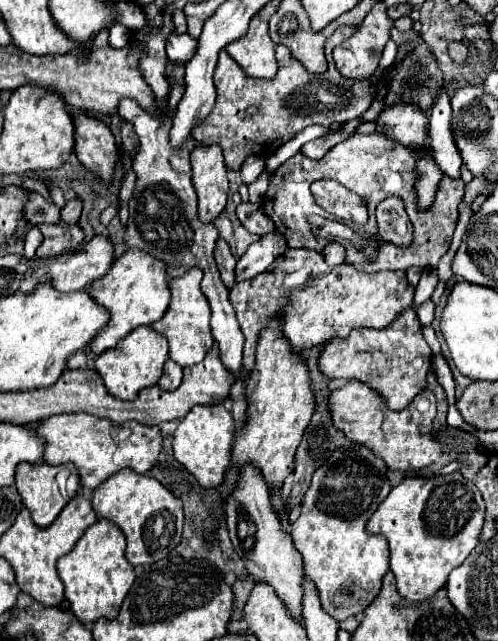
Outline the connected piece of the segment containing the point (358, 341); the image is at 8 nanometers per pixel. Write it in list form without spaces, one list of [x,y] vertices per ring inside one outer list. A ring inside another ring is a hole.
[[[415,309],[403,311],[391,327],[369,329],[361,327],[351,331],[347,339],[331,339],[323,349],[319,367],[331,379],[359,379],[381,393],[389,409],[405,409],[415,395],[419,395],[427,385],[431,349],[423,339],[421,323]]]

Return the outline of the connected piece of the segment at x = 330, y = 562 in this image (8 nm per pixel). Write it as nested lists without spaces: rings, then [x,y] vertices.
[[[355,443],[335,449],[331,457],[323,461],[323,465],[313,473],[313,481],[301,505],[301,515],[291,525],[291,537],[295,549],[303,555],[305,573],[317,585],[323,609],[337,621],[345,621],[347,617],[363,613],[365,607],[377,597],[381,579],[389,571],[387,539],[383,539],[383,535],[371,535],[365,531],[369,517],[375,513],[389,491],[391,483],[387,477],[387,465],[383,459],[377,459],[373,451],[367,451],[367,447],[359,447]]]

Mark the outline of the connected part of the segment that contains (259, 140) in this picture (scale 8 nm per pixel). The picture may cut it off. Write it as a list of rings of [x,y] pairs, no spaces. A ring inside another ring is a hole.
[[[343,25],[339,27],[327,41],[327,61],[329,69],[323,75],[313,75],[309,73],[297,59],[291,57],[289,49],[285,45],[277,47],[277,61],[279,61],[279,71],[277,75],[269,79],[253,79],[245,75],[245,71],[235,63],[235,59],[229,57],[227,51],[219,53],[219,63],[215,69],[215,87],[217,87],[217,101],[211,111],[211,115],[195,127],[193,139],[201,145],[211,145],[219,143],[223,147],[225,155],[225,165],[229,169],[241,169],[241,163],[249,155],[259,155],[259,157],[269,157],[275,153],[285,141],[295,137],[303,127],[309,125],[321,125],[321,127],[331,127],[333,123],[345,123],[349,119],[361,117],[375,97],[379,95],[379,89],[385,85],[383,83],[383,73],[373,83],[373,77],[365,79],[347,79],[339,77],[339,71],[333,63],[331,51],[337,45],[337,39],[347,39],[353,35],[357,27]],[[255,105],[257,113],[247,115],[247,107]]]

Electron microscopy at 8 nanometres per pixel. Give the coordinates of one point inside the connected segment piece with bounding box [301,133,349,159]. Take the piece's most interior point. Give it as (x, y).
(314, 149)

